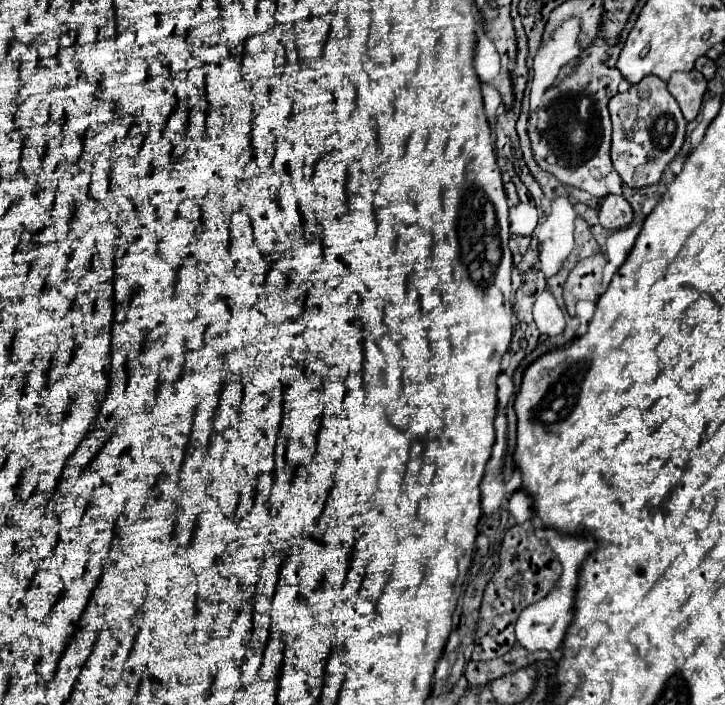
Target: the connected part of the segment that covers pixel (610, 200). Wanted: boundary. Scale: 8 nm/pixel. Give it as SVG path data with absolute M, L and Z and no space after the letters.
M606 195L600 205L600 225L604 229L622 229L632 223L632 207L622 195Z

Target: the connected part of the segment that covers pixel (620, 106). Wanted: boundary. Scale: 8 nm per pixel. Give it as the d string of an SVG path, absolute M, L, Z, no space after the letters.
M646 75L640 83L630 85L626 93L618 93L608 103L612 117L612 163L624 185L642 189L660 181L666 165L680 153L686 133L686 119L676 99L666 89L666 81Z

